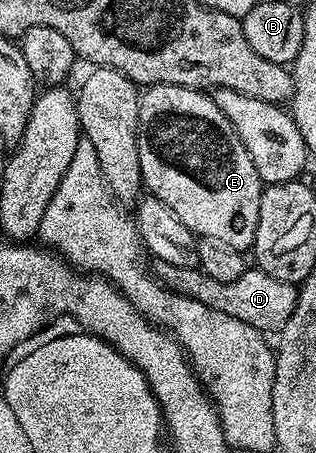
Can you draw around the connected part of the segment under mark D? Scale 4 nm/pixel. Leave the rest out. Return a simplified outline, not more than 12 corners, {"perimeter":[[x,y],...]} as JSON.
{"perimeter":[[155,260],[158,281],[272,336],[297,287],[247,268],[219,281],[198,265]]}

